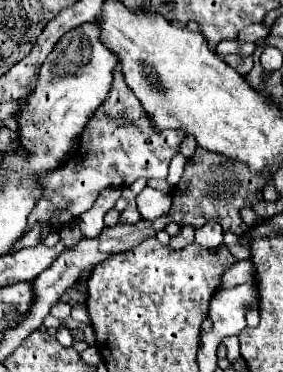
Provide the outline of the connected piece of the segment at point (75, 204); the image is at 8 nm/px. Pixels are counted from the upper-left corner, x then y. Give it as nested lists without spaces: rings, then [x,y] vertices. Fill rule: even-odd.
[[[116,69],[112,89],[104,103],[88,119],[74,159],[68,161],[68,167],[56,167],[54,171],[46,173],[46,183],[42,183],[44,191],[36,203],[34,213],[30,213],[26,233],[32,231],[34,225],[40,225],[40,239],[44,241],[46,235],[58,233],[64,225],[78,219],[72,215],[82,215],[88,211],[102,189],[128,187],[140,177],[166,179],[170,159],[178,153],[182,139],[182,131],[176,129],[154,131],[140,101],[124,83],[122,71]]]

